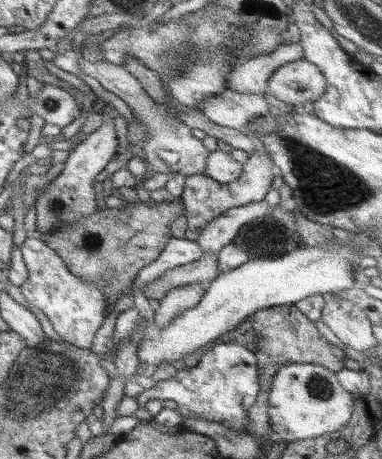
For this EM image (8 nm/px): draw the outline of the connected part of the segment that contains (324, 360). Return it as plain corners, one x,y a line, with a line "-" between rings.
285,305
285,307
273,307
273,309
265,309
265,311
257,311
249,317
245,317
247,321
241,323
241,327
237,327
235,331
229,331
221,337
215,339
215,343
237,343
237,345
245,345
249,351
253,351
255,359
257,359
257,371
259,371
259,395
255,399
255,403
249,407
247,413
247,435
253,437
257,443
267,441
265,431
269,429
269,415
267,415
267,399
269,399
269,387
271,387
271,377
275,375
275,371
287,363
309,363
309,365
319,365
319,367
327,367
329,371
337,373
343,369
343,351
335,345
331,345
329,341
325,341
317,329
315,323
307,317
303,317
293,305

